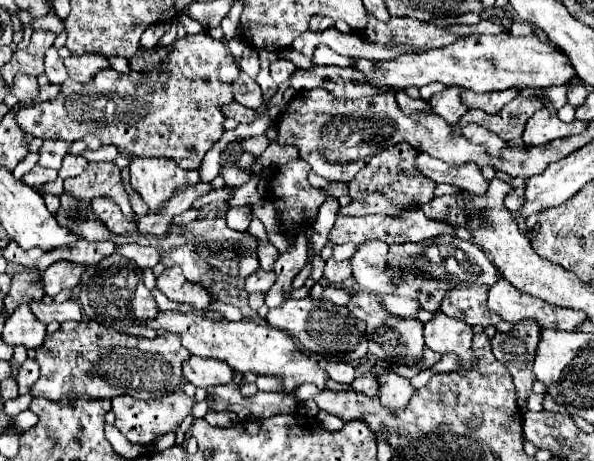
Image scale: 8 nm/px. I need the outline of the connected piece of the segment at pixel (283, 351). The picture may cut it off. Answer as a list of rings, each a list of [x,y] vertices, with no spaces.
[[[161,311],[153,323],[145,323],[153,329],[163,329],[169,333],[181,333],[183,347],[191,351],[191,355],[199,357],[211,357],[211,359],[221,359],[229,367],[241,373],[257,373],[257,375],[271,375],[271,377],[281,377],[283,389],[293,391],[301,383],[311,383],[317,385],[319,389],[325,389],[329,375],[323,369],[317,369],[317,365],[295,347],[295,341],[283,333],[275,331],[273,327],[267,327],[265,323],[255,323],[255,321],[211,321],[207,317],[197,317],[193,313],[179,313],[179,311]]]

